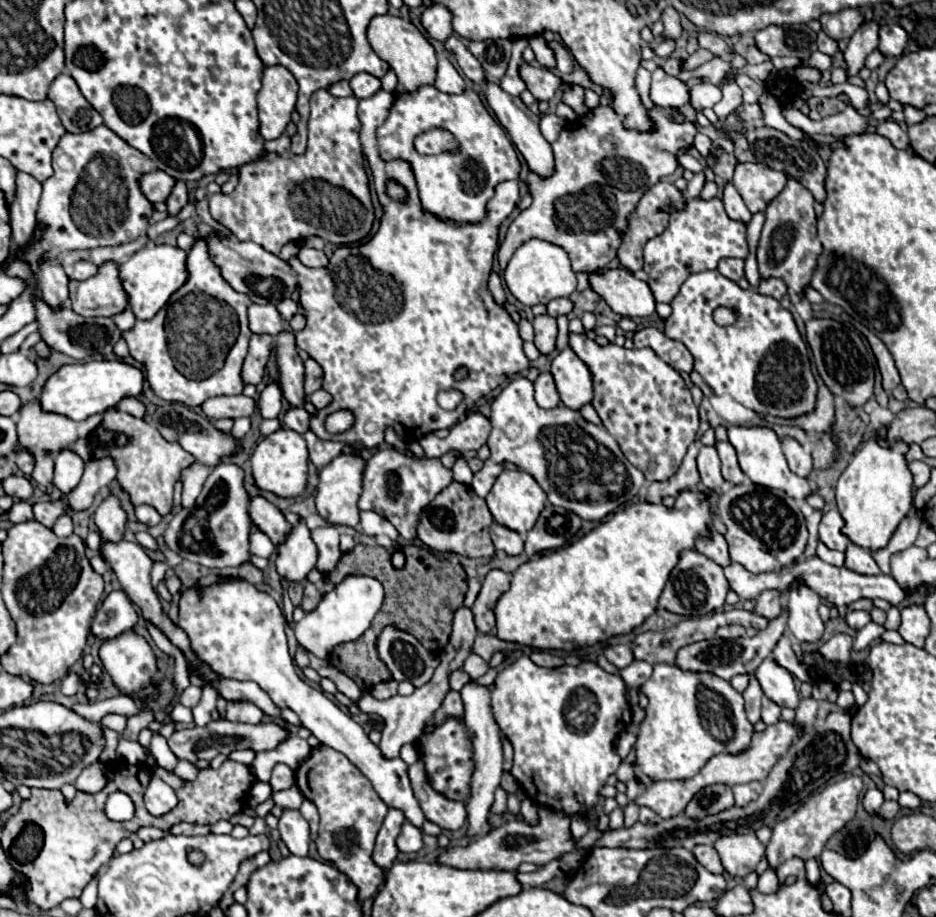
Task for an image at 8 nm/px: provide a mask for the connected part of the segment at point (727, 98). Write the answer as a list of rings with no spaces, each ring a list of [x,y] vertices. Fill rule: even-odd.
[[[736,83],[722,85],[722,99],[712,107],[714,113],[718,115],[720,123],[726,121],[726,117],[738,107],[738,103],[742,103],[742,89]]]

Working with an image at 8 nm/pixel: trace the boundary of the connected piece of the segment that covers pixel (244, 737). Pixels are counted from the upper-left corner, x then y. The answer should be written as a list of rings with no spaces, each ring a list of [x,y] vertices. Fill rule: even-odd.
[[[220,719],[220,721],[210,721],[204,727],[192,727],[192,729],[182,729],[182,731],[174,731],[172,737],[168,739],[168,745],[172,749],[172,753],[178,759],[186,759],[190,763],[194,763],[196,759],[214,759],[218,753],[230,755],[236,749],[252,749],[252,751],[272,751],[276,749],[282,741],[286,741],[290,737],[290,731],[274,721],[268,723],[256,723],[256,725],[248,725],[248,723],[232,723],[228,719]]]

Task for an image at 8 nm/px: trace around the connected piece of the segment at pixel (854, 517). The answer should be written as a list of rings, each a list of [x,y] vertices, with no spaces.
[[[882,425],[870,439],[862,443],[862,447],[854,453],[852,461],[840,475],[836,487],[838,509],[846,521],[842,531],[850,537],[852,543],[870,551],[884,547],[896,531],[898,523],[912,509],[914,477],[906,461],[908,445],[904,441],[888,441],[888,447],[882,447],[878,439],[886,441],[886,431],[888,425]]]

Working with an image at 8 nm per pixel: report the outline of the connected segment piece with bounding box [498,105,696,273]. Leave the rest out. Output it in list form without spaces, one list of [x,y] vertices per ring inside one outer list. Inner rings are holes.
[[[610,105],[596,107],[578,117],[578,127],[576,123],[564,127],[560,137],[552,143],[554,173],[550,177],[528,173],[532,205],[510,223],[506,239],[498,249],[500,267],[506,269],[514,249],[532,237],[564,247],[576,273],[592,273],[598,267],[606,267],[616,257],[620,245],[618,231],[626,227],[626,217],[634,211],[638,199],[656,181],[672,175],[678,167],[676,153],[692,145],[696,125],[670,121],[668,113],[672,111],[676,109],[656,107],[650,111],[658,127],[654,133],[624,129]]]

